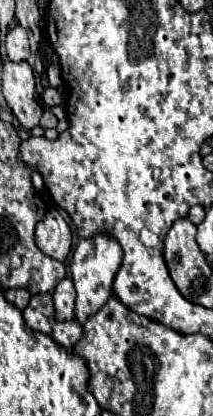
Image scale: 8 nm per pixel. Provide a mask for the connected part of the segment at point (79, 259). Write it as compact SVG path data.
M97 234L97 236L81 240L77 244L69 268L71 268L71 280L77 290L75 320L79 324L83 324L89 316L93 316L93 312L99 312L101 304L105 304L105 300L109 300L111 286L113 286L115 274L121 266L121 260L123 260L123 250L109 234Z

